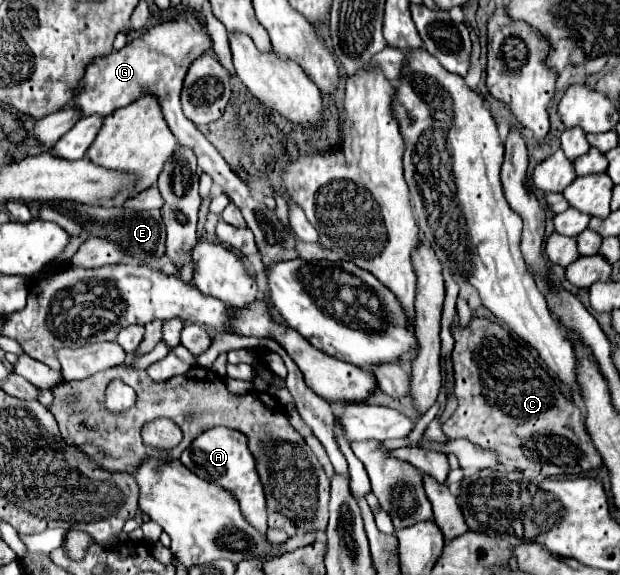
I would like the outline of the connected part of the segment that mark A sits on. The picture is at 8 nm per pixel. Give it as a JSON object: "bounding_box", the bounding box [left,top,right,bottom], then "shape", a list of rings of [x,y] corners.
{"bounding_box":[180,428,268,534],"shape":[[[212,428],[208,432],[202,432],[180,456],[182,464],[198,474],[200,478],[214,482],[218,486],[222,486],[226,492],[230,492],[232,496],[236,496],[236,502],[244,514],[244,518],[256,528],[260,530],[260,534],[266,534],[268,526],[266,526],[266,500],[264,500],[264,490],[260,484],[260,478],[256,474],[256,462],[248,450],[248,442],[246,436],[238,430],[230,430],[230,428]]]}

